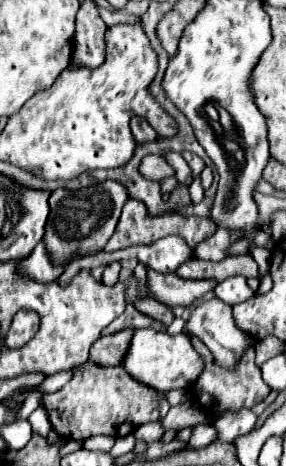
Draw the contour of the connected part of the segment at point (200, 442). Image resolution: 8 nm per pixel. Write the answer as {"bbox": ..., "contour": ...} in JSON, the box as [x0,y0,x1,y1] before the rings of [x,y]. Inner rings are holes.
{"bbox":[188,424,218,450],"contour":[[[196,424],[188,446],[194,448],[194,450],[204,448],[204,446],[210,446],[216,438],[218,438],[218,430],[216,430],[214,424]]]}

